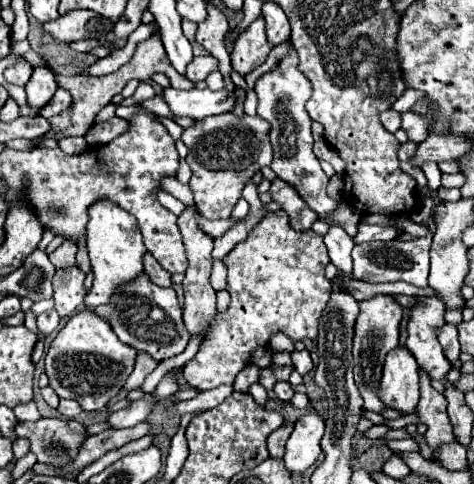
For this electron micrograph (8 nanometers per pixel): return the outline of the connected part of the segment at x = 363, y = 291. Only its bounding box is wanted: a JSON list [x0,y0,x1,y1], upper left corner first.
[340,275,436,301]

